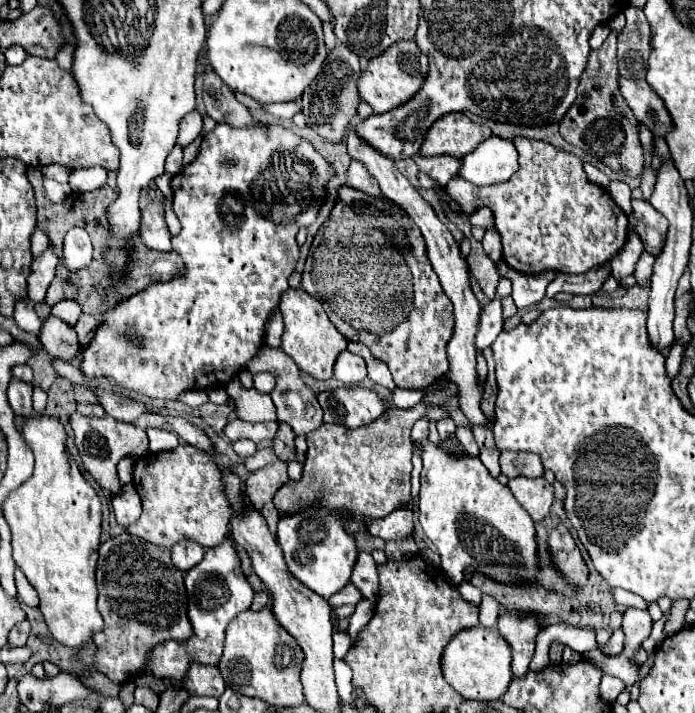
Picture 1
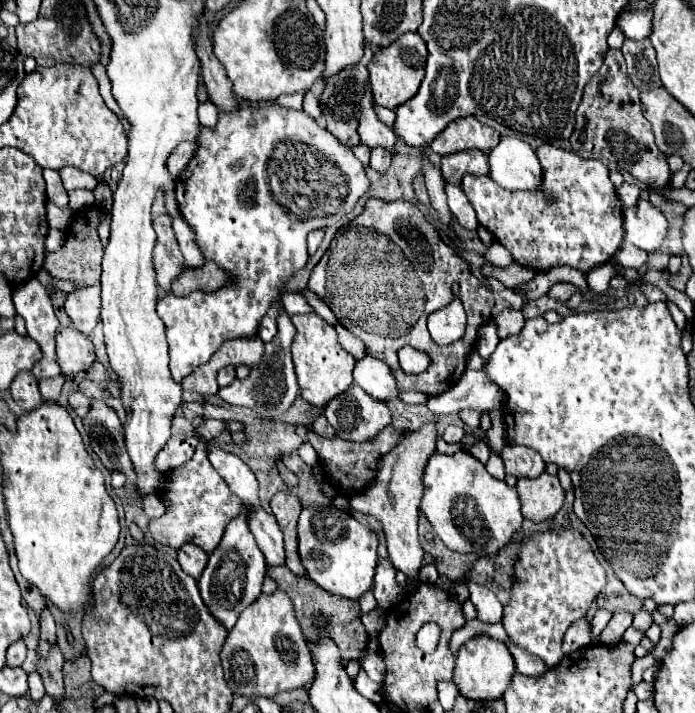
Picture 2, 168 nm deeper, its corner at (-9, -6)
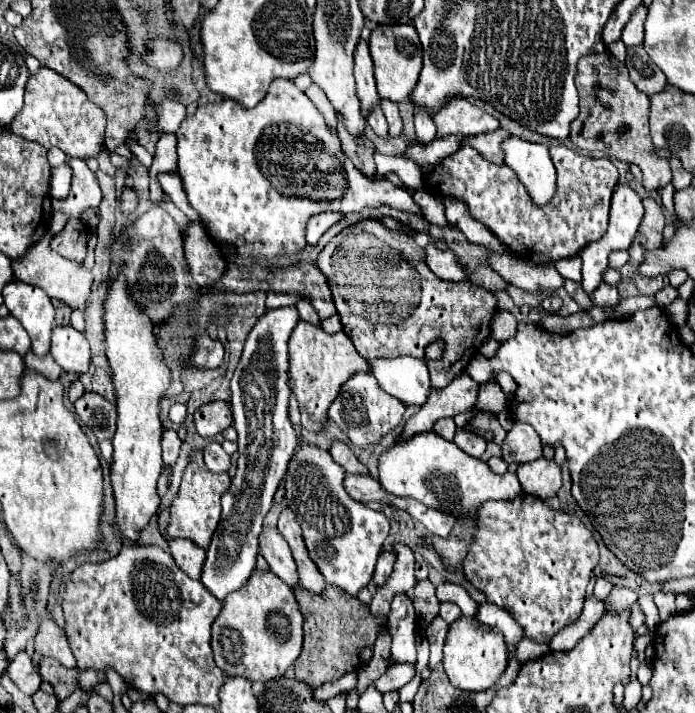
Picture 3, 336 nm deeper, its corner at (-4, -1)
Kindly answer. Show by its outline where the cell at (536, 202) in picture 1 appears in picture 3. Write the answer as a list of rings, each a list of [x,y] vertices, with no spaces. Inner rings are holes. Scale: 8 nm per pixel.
[[[557,145],[551,147],[551,157],[557,167],[557,191],[551,203],[539,207],[531,203],[531,195],[519,177],[503,163],[487,163],[475,147],[459,147],[453,155],[445,157],[423,179],[423,187],[443,197],[455,197],[467,203],[473,219],[485,223],[507,247],[521,259],[533,263],[549,263],[575,257],[585,245],[597,241],[607,231],[609,205],[613,187],[619,181],[617,167],[607,159],[583,157],[577,151]]]

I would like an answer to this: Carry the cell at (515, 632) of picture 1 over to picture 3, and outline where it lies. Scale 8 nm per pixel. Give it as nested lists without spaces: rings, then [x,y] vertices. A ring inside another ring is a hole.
[[[521,493],[511,501],[487,501],[479,507],[477,531],[473,533],[467,549],[463,573],[473,587],[485,591],[489,603],[495,603],[511,613],[511,617],[525,629],[527,639],[535,643],[549,643],[555,633],[579,619],[585,601],[585,589],[597,563],[597,541],[577,515],[555,511],[545,501]]]

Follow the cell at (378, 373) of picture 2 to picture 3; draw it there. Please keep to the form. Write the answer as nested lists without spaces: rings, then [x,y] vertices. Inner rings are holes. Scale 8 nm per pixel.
[[[415,357],[397,359],[373,359],[369,361],[371,373],[379,381],[381,389],[397,397],[405,405],[423,405],[431,391],[431,379],[427,363]]]

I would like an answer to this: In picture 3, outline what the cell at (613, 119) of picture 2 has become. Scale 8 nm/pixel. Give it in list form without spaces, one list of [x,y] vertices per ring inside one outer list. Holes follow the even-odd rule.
[[[609,51],[587,55],[577,63],[575,85],[581,99],[581,113],[571,125],[569,139],[581,155],[589,157],[617,157],[635,163],[643,171],[643,187],[647,191],[661,191],[671,183],[671,167],[661,159],[649,135],[649,97],[643,95],[629,79],[625,63],[617,61]]]

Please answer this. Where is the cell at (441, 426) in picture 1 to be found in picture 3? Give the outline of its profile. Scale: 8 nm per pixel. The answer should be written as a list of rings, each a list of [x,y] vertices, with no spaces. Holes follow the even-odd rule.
[[[445,417],[445,419],[439,419],[435,425],[433,425],[433,431],[437,433],[437,435],[441,435],[443,439],[447,439],[447,441],[451,441],[453,439],[453,435],[455,435],[455,421],[451,419],[451,417]]]

